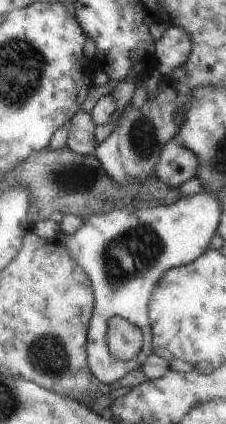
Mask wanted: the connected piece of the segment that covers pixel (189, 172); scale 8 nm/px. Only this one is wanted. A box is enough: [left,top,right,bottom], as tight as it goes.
[155,138,198,188]

